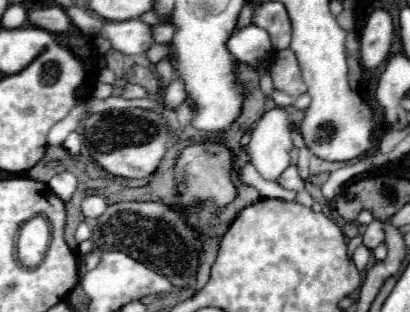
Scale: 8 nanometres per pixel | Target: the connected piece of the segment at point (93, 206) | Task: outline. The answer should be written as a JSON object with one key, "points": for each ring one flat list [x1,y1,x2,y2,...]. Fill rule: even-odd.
{"points":[[91,195,91,197,85,197,85,199,83,199,81,209,83,209,83,215,85,215,85,217,89,217,89,219,97,219,97,217,103,215,103,211,107,209,107,203,105,203,103,197]]}

